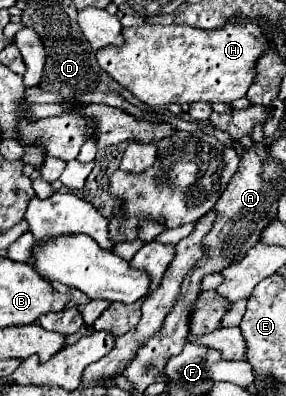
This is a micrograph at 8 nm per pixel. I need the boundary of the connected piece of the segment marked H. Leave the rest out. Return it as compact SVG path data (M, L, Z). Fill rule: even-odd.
M232 19L224 29L204 31L192 29L188 25L142 25L142 27L126 27L124 29L124 45L102 47L96 51L98 65L124 89L128 89L136 99L150 105L152 109L166 107L170 103L194 103L194 101L220 101L232 103L246 95L248 87L254 81L254 67L260 51L264 51L266 39L256 23L250 19Z

